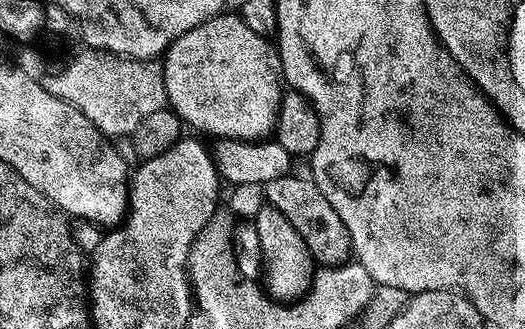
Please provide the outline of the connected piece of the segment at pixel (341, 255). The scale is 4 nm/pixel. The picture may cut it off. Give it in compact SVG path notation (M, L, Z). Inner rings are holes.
M289 174L282 178L274 178L274 182L264 185L264 199L269 205L278 210L282 210L282 214L286 214L286 218L290 218L294 228L298 230L298 234L302 234L302 238L308 243L308 249L312 252L312 259L320 266L335 266L337 264L347 264L353 259L354 249L352 247L352 239L346 230L346 226L342 222L342 218L338 214L338 210L334 210L334 206L330 202L330 198L326 198L326 194L322 194L322 190L316 184L315 179L304 176L296 176L297 174Z

